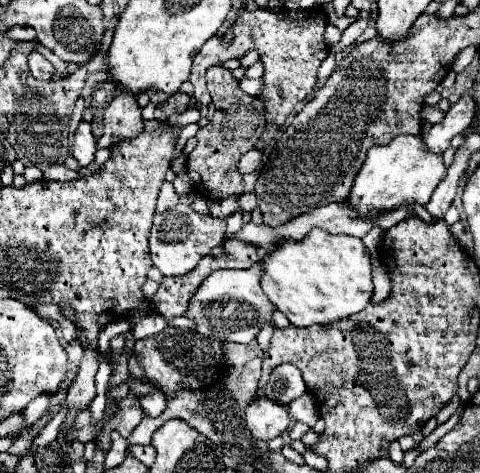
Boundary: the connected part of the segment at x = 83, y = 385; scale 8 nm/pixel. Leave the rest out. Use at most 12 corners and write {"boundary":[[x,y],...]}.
{"boundary":[[91,349],[79,365],[67,391],[69,415],[57,439],[65,445],[63,427],[73,423],[79,411],[95,397],[97,361]]}

